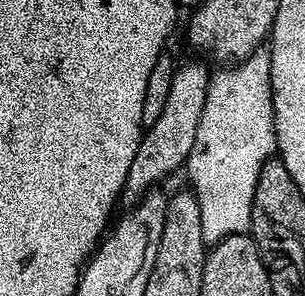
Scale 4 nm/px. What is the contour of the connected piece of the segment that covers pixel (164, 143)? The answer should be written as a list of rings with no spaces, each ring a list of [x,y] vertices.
[[[182,63],[175,69],[173,86],[169,89],[169,97],[165,101],[165,109],[161,109],[161,117],[152,127],[143,132],[143,140],[139,143],[137,157],[133,157],[133,165],[129,165],[129,177],[125,177],[125,185],[121,196],[122,202],[134,204],[152,190],[166,175],[182,168],[193,149],[193,140],[197,138],[197,125],[201,122],[201,112],[205,109],[205,97],[211,84],[212,72],[207,71],[203,63]]]

